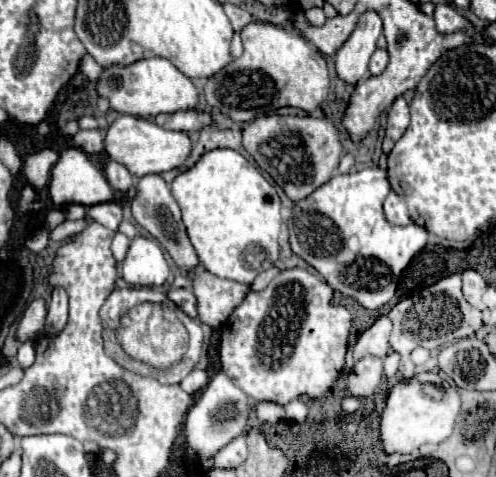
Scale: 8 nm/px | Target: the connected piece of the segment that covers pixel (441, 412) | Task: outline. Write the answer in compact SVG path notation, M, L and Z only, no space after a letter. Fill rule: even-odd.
M418 374L412 380L398 382L386 400L386 408L380 420L380 436L384 444L384 452L400 452L410 454L418 450L426 442L442 442L446 440L460 416L460 394L438 374Z

